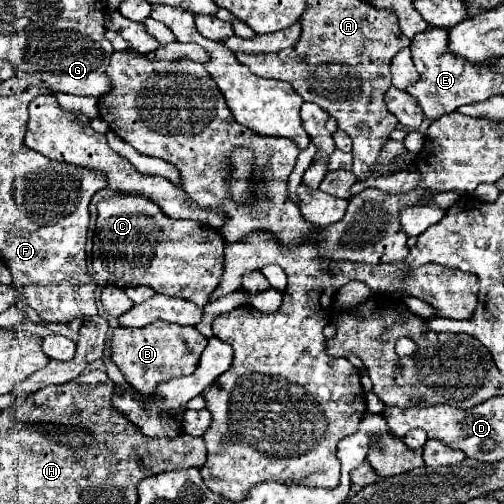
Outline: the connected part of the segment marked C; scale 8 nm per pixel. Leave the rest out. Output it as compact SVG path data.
M112 196L98 202L98 220L96 220L96 236L92 248L92 266L94 272L100 274L108 284L116 286L136 286L144 284L154 288L166 296L188 298L198 306L204 306L212 294L212 290L220 284L222 278L222 262L224 262L224 238L220 238L218 230L204 226L192 220L172 220L160 214L160 208L154 202L144 198L134 200L132 196Z

